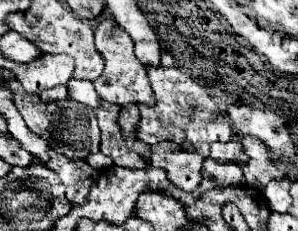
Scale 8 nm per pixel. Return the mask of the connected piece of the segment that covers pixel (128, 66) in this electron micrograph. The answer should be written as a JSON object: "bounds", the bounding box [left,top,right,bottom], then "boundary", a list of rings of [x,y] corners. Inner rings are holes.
{"bounds":[94,18,154,106],"boundary":[[[112,18],[104,20],[96,28],[94,44],[96,44],[96,50],[102,54],[102,58],[106,62],[102,76],[94,80],[94,88],[96,88],[98,96],[104,98],[106,102],[114,102],[114,104],[120,104],[120,106],[134,104],[134,102],[154,106],[154,94],[150,90],[150,82],[148,82],[148,76],[146,76],[146,66],[134,56],[132,38],[122,28],[118,28],[116,22],[112,22]]]}

